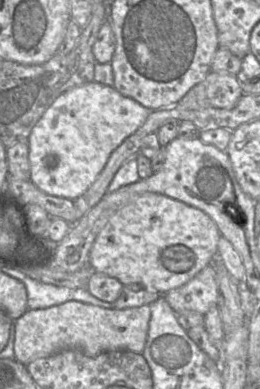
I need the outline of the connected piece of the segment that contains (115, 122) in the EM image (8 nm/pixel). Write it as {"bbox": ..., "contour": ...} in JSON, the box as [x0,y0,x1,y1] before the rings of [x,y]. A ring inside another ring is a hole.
{"bbox":[28,82,153,200],"contour":[[[89,82],[79,86],[72,87],[60,94],[54,102],[46,109],[41,118],[37,121],[28,137],[30,180],[43,192],[57,197],[68,198],[71,200],[81,196],[90,185],[96,180],[104,166],[106,165],[111,153],[131,134],[133,134],[146,120],[148,114],[153,111],[132,98],[125,97],[114,87],[107,86],[97,82]]]}

